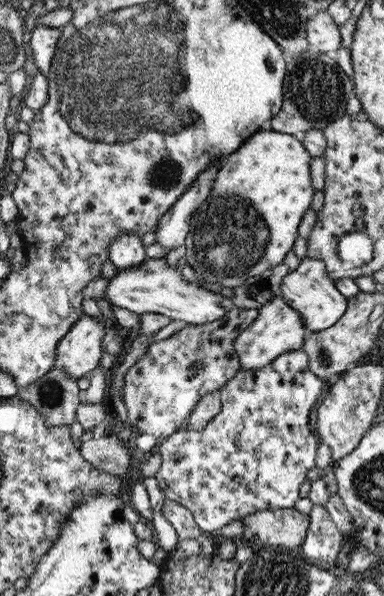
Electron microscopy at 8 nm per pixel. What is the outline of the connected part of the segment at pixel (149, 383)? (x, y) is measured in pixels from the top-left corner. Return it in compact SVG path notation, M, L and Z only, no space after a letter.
M259 308L232 309L217 321L187 324L168 339L152 342L146 355L140 357L123 376L128 424L135 432L148 433L162 441L185 427L197 403L206 395L221 391L242 369L234 341L258 319L258 314Z

